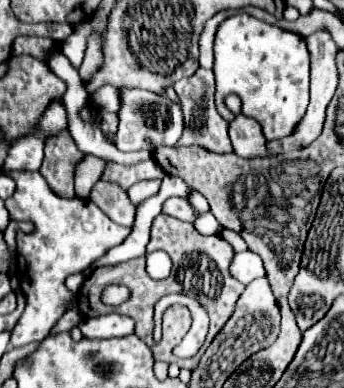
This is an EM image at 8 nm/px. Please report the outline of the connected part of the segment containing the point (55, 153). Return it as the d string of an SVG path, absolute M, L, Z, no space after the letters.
M69 132L49 138L45 144L45 160L41 164L41 174L49 182L51 190L61 198L73 198L73 168L83 158L77 150Z

